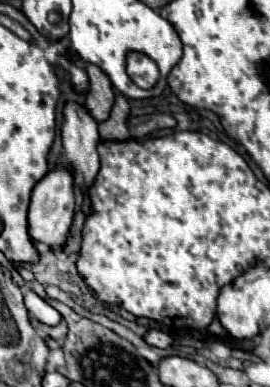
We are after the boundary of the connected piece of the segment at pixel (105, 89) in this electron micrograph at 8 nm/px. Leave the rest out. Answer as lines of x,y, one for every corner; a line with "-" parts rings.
83,62
82,67
88,72
90,78
90,90
86,96
86,108
90,110
90,114
102,122
108,118
110,108
114,104
114,90
110,84
110,78
94,64

